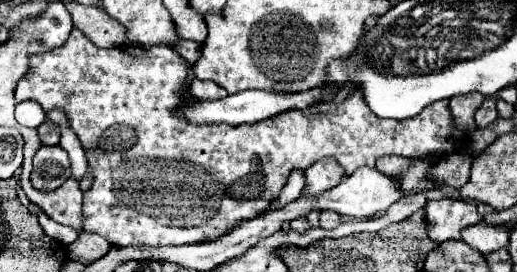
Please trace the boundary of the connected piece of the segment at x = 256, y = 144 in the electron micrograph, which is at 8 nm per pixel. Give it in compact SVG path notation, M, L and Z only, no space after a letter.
M72 29L62 47L42 55L30 55L30 67L16 87L16 101L20 103L32 99L40 103L44 111L62 107L68 115L70 127L78 135L88 163L94 169L94 185L84 193L82 205L82 223L86 233L98 233L118 247L160 247L212 241L222 237L236 221L264 213L280 195L288 181L288 173L294 167L306 169L306 187L302 195L316 197L336 187L346 173L364 165L374 167L378 157L450 155L458 152L456 142L460 138L463 137L463 148L468 144L466 132L454 127L446 99L432 103L414 119L394 121L376 117L358 91L346 97L340 105L312 109L312 113L288 111L264 123L236 127L224 123L194 125L186 123L186 119L178 113L182 101L194 101L188 91L182 93L182 87L188 83L188 75L190 67L172 47L144 49L138 45L124 45L100 49L80 29Z

